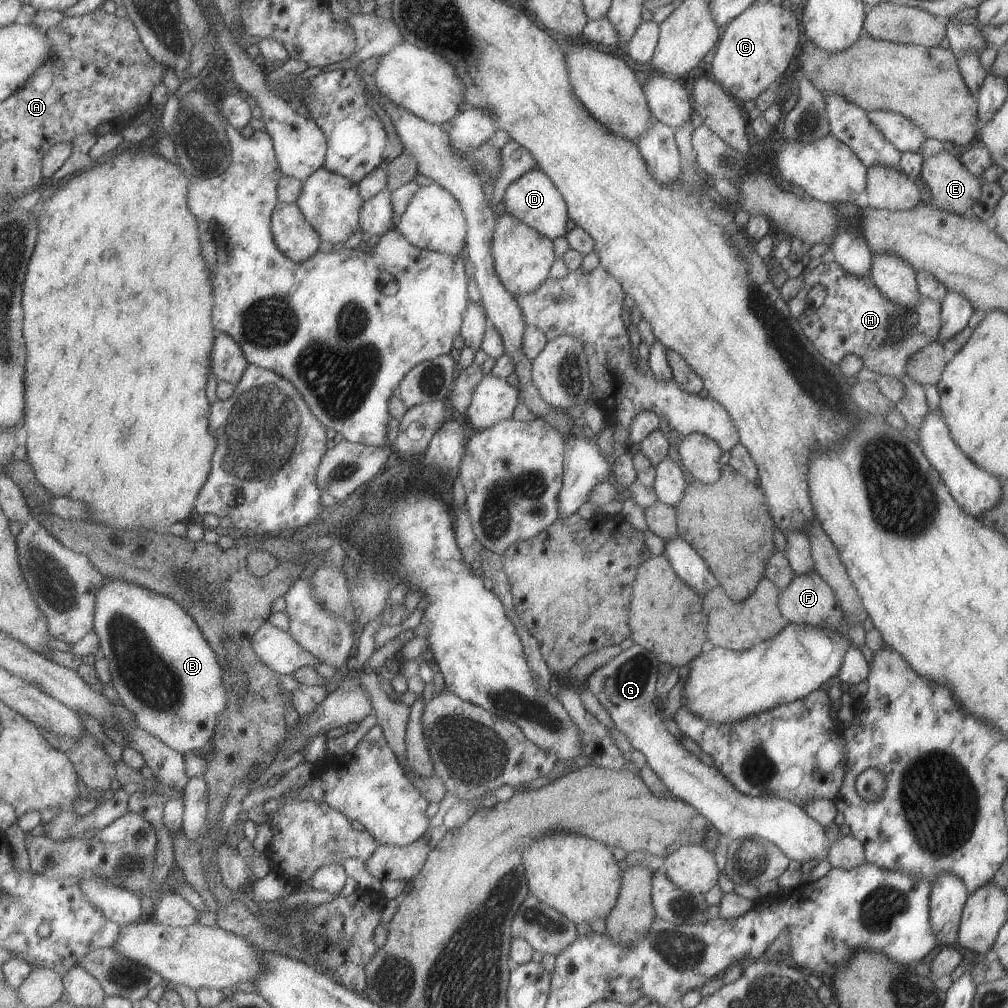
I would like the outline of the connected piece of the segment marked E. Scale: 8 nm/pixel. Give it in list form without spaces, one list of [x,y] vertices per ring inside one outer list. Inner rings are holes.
[[[940,151],[923,158],[920,174],[931,191],[932,202],[937,209],[964,216],[970,214],[972,203],[979,197],[979,178],[970,174],[958,160],[957,153]]]

